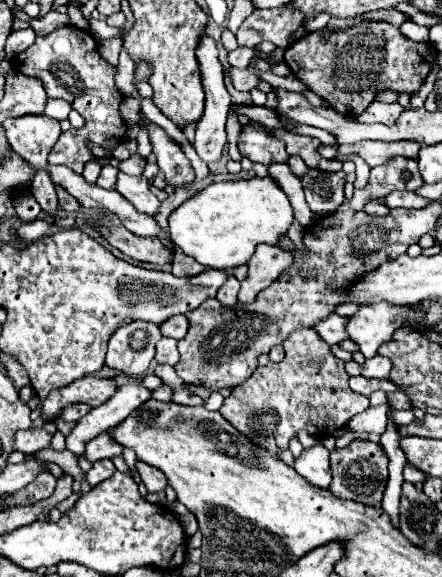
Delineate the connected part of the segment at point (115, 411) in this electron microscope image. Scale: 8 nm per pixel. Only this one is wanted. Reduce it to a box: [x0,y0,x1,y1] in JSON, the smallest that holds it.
[66,383,152,455]

